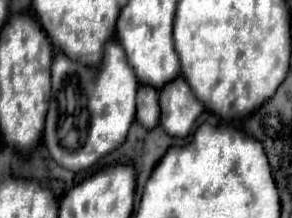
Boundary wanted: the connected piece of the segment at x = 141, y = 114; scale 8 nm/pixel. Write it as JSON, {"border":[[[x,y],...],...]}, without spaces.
{"border":[[[140,86],[138,88],[138,112],[136,112],[136,120],[146,128],[152,130],[158,126],[158,90],[152,86]]]}

